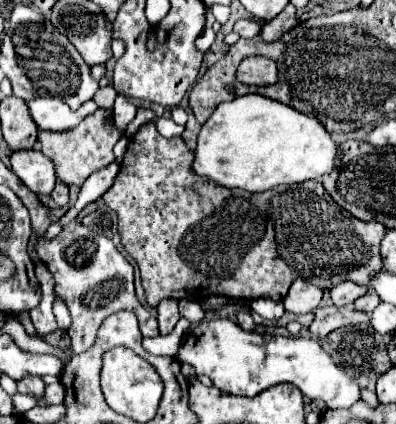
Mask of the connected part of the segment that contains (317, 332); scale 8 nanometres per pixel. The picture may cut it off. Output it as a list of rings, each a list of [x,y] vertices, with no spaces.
[[[320,306],[320,308],[316,308],[314,320],[312,320],[308,330],[314,338],[326,338],[336,328],[350,326],[350,324],[362,324],[362,322],[368,322],[368,320],[370,320],[368,314],[358,312],[350,306],[344,306],[344,308]]]

